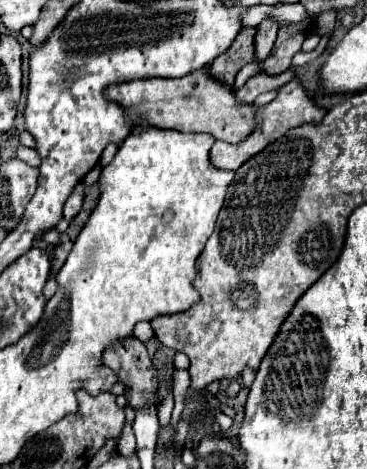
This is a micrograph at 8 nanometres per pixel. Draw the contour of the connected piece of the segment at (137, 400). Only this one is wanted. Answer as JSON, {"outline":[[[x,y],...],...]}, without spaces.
{"outline":[[[136,337],[118,341],[116,345],[110,345],[106,353],[102,353],[102,361],[110,369],[118,371],[118,379],[128,387],[126,397],[132,407],[142,407],[148,401],[158,403],[156,391],[150,391],[156,389],[158,377],[152,369],[148,351],[142,341],[138,341]]]}

